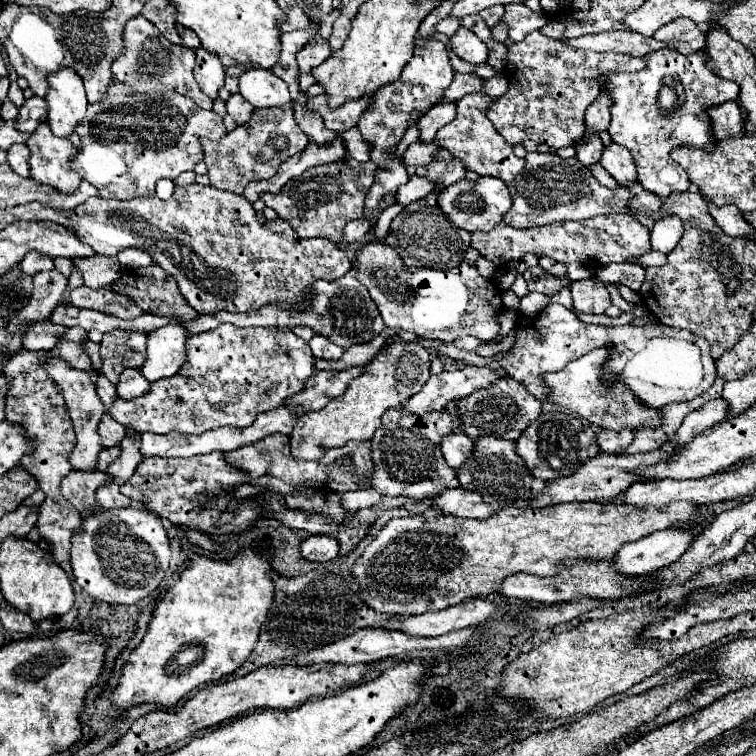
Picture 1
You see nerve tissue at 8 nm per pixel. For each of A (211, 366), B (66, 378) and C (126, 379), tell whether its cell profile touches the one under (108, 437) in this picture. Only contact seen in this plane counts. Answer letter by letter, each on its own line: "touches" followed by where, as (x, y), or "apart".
A: touches (115, 419)
B: touches (97, 430)
C: apart

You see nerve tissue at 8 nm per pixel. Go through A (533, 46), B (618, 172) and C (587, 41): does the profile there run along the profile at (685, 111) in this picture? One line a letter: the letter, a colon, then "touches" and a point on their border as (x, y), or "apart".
A: touches (627, 71)
B: touches (631, 154)
C: touches (656, 50)

